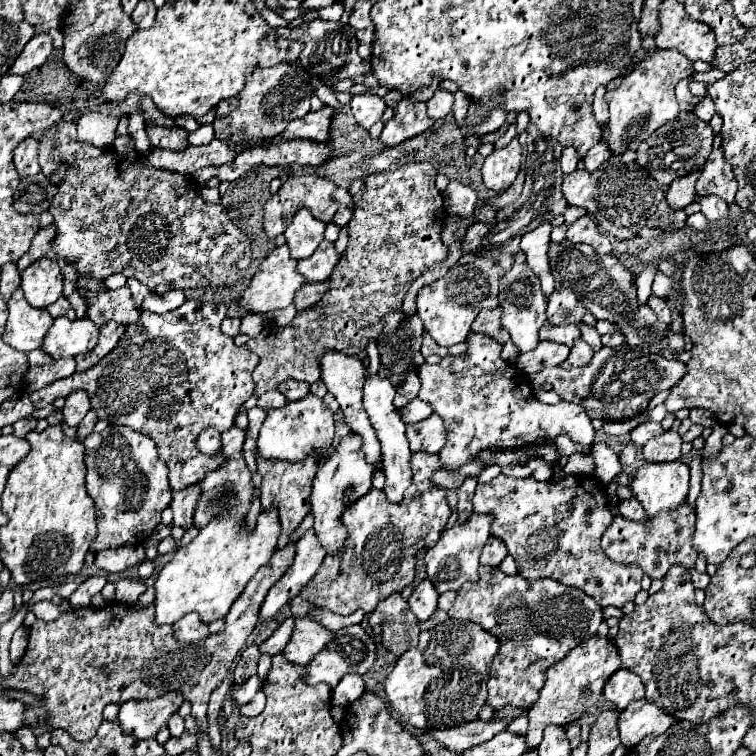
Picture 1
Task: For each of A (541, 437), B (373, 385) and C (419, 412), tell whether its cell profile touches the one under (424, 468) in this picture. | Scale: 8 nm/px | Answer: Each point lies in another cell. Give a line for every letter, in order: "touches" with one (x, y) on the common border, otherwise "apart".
A: touches (440, 461)
B: touches (411, 467)
C: apart

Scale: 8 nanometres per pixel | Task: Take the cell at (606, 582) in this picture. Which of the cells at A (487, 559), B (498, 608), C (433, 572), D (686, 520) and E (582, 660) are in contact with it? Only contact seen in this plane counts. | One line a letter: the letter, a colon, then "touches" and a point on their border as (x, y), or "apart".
A: touches (502, 541)
B: touches (564, 585)
C: touches (491, 516)
D: touches (613, 559)
E: apart

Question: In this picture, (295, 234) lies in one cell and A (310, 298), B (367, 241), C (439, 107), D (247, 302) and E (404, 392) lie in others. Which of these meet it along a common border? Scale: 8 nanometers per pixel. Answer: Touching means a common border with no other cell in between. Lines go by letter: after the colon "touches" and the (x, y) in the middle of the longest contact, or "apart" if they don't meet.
A: apart
B: apart
C: apart
D: touches (290, 254)
E: apart

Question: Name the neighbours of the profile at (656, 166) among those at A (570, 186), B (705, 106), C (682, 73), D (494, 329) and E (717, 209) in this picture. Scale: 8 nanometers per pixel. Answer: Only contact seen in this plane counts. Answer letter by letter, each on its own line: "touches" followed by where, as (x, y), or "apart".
A: touches (651, 174)
B: touches (699, 117)
C: touches (657, 129)
D: apart
E: apart

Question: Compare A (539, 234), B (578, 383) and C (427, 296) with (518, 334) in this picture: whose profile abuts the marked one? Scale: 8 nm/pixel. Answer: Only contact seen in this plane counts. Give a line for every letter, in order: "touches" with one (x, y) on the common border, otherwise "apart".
A: touches (533, 272)
B: apart
C: touches (501, 277)

